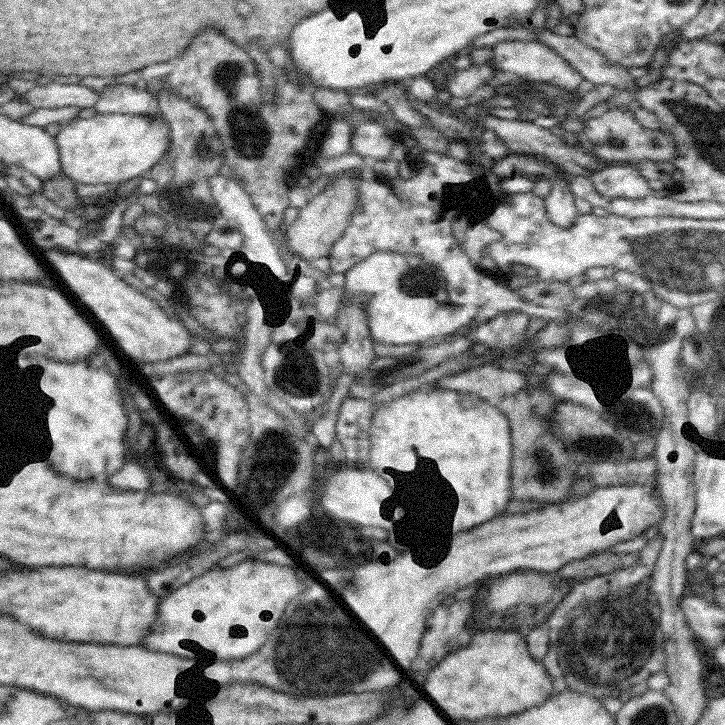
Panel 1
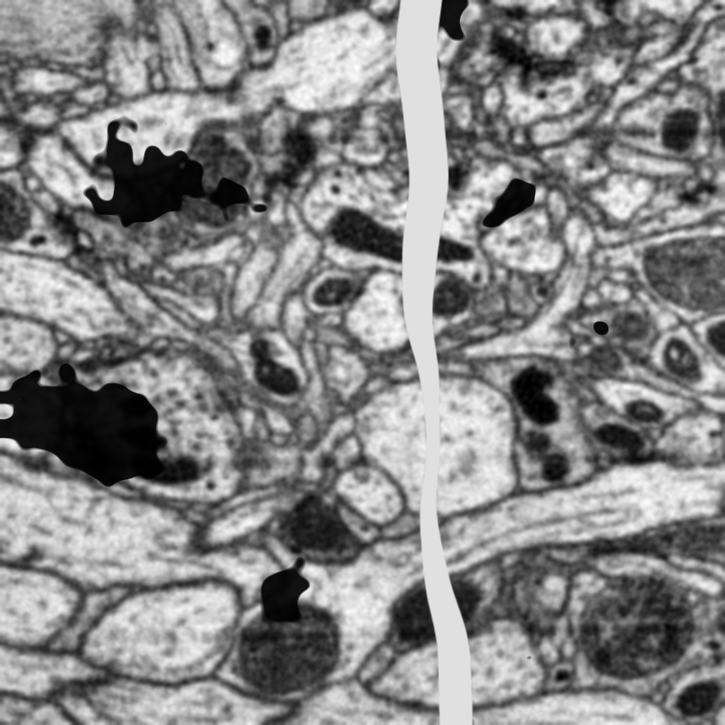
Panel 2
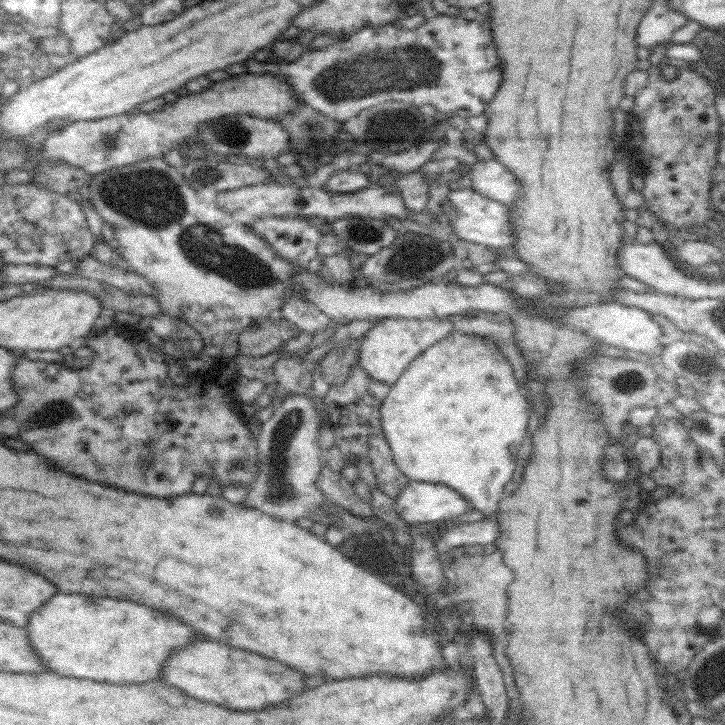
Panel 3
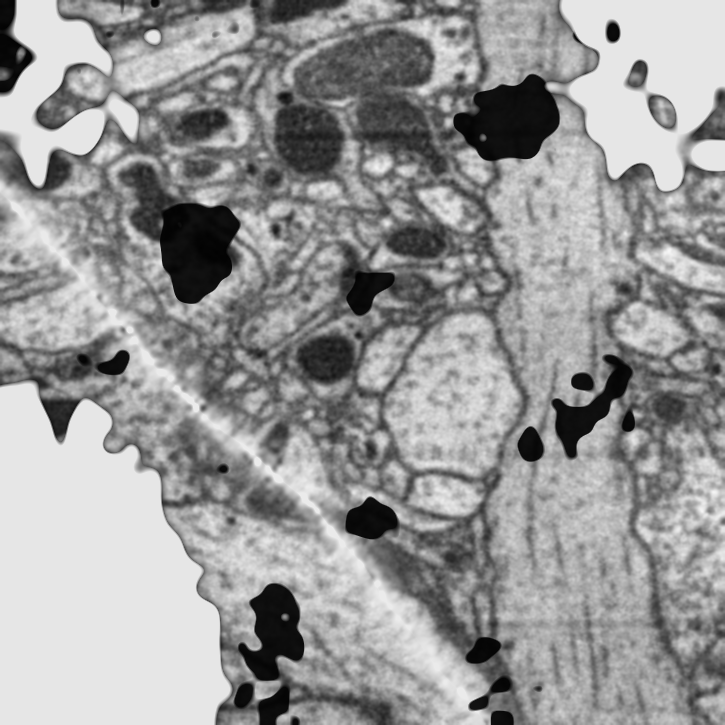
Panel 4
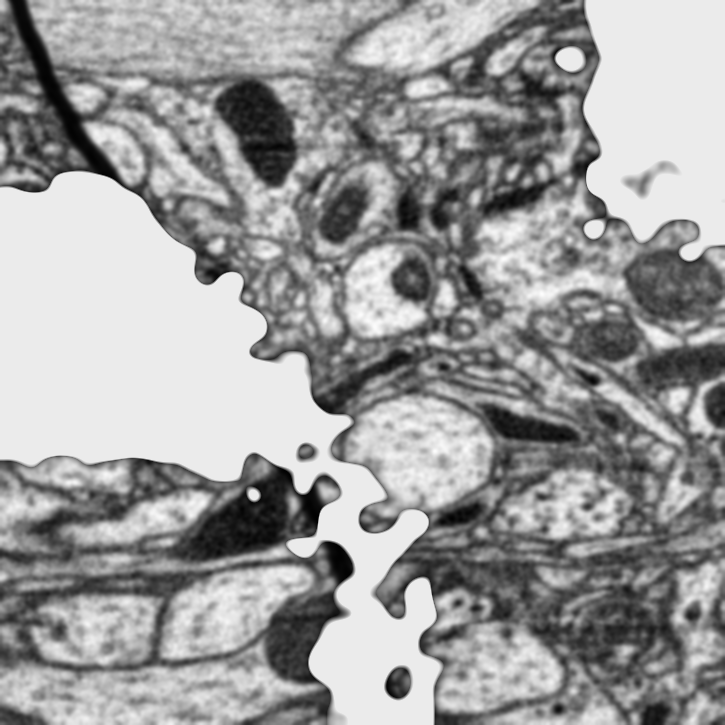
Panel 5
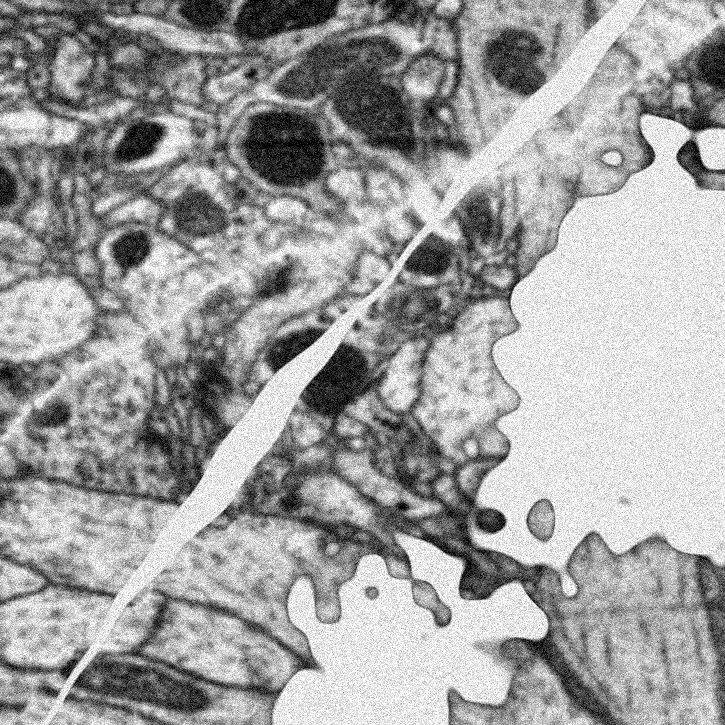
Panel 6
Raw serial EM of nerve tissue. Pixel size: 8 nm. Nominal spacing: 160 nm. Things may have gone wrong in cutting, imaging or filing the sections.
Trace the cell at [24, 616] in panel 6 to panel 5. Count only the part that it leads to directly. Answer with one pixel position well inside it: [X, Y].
[224, 611]

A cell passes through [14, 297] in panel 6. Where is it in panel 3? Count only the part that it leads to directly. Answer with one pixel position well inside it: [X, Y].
[44, 321]

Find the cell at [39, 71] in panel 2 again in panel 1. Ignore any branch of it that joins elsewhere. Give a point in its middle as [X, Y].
[50, 97]

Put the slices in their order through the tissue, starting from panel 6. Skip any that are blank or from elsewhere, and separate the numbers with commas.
6, 4, 3, 2, 1, 5

